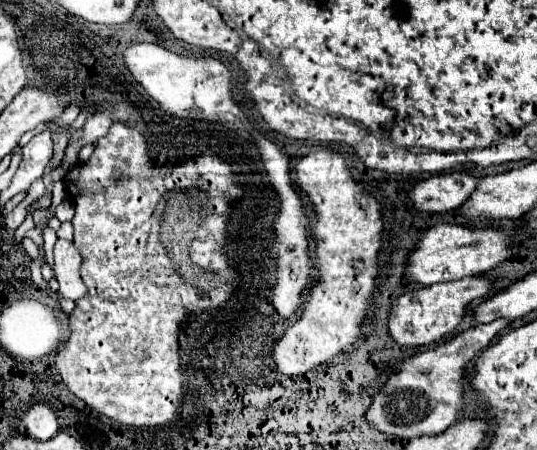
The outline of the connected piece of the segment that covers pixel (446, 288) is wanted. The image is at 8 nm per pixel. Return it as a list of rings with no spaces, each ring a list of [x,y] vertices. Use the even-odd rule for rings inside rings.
[[[466,276],[456,282],[442,282],[424,286],[420,290],[408,292],[400,296],[390,308],[388,316],[388,332],[400,346],[424,346],[430,342],[438,342],[442,336],[450,334],[464,318],[468,306],[484,298],[494,290],[494,280],[484,276]]]

